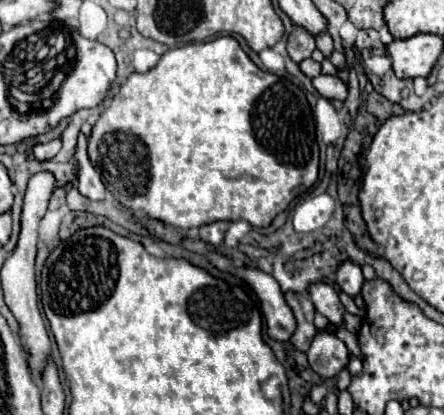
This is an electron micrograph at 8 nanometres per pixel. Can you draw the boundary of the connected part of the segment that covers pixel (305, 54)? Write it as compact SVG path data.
M295 26L287 40L287 52L289 52L291 60L301 62L301 60L309 58L313 50L315 50L315 38L309 36L309 32L305 32L305 28Z

